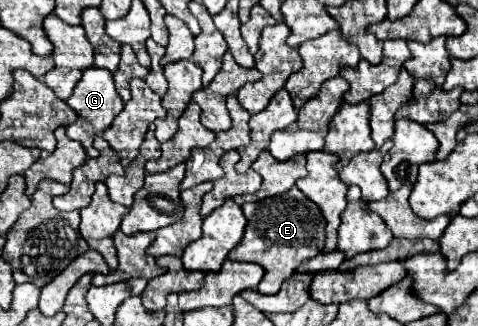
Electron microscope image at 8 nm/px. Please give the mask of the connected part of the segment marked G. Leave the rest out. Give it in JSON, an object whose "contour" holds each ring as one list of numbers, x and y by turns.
{"contour":[[88,68,68,98,68,106,80,120,88,122,94,132,104,132,112,126,112,120,124,108,124,102,114,88,112,72]]}

